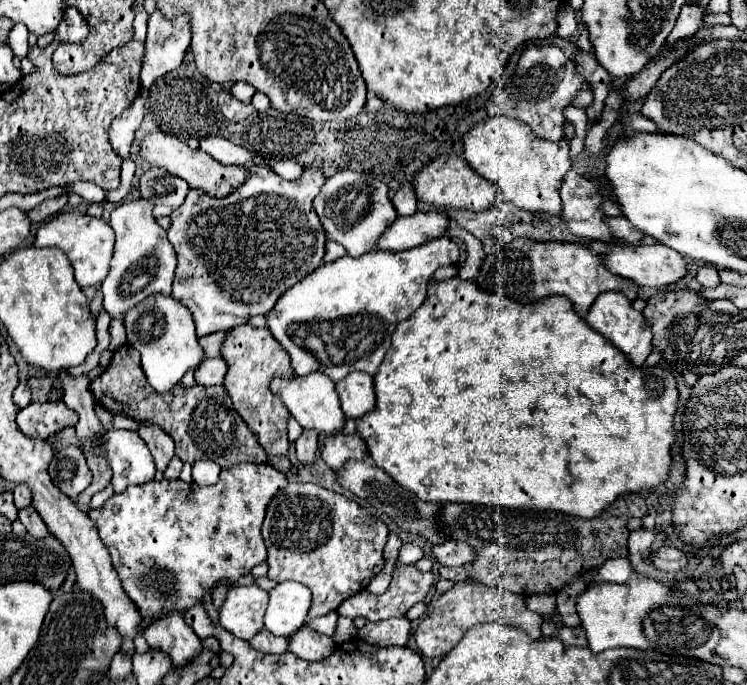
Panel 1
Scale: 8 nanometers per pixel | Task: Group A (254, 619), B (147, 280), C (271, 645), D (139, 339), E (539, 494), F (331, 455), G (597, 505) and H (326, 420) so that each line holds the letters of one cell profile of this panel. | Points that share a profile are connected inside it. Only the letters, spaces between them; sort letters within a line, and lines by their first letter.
A
B
C
D
E G
F
H

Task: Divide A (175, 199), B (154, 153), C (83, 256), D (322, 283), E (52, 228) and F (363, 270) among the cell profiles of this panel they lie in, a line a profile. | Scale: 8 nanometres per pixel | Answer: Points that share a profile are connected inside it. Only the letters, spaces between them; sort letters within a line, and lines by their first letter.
A
B
C E
D F

